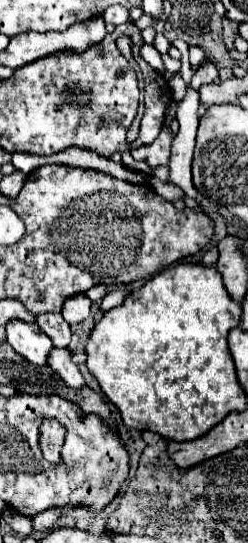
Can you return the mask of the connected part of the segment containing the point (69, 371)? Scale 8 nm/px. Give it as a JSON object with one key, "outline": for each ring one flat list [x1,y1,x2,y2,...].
{"outline":[[53,349,51,355,47,357,47,365,69,385,69,387,83,387,83,375,79,367,71,361,71,351,69,349]]}

